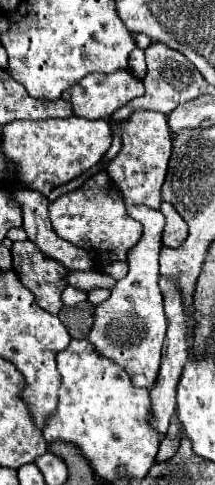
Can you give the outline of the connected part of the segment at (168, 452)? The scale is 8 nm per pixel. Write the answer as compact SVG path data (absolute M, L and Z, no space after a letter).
M172 417L168 431L166 431L164 439L160 441L160 451L156 455L156 461L160 463L160 461L166 461L168 457L172 457L176 453L178 445L180 445L180 423L176 417Z

